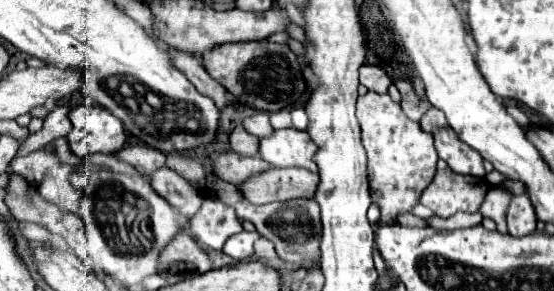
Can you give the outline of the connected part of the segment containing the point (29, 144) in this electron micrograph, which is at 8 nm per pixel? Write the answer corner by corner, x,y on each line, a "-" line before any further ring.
65,105
53,107
51,113
45,117
43,129
37,131
37,133
33,133
33,135
29,135
29,137
25,139
25,143
21,145
17,157
33,153
33,151
41,149
43,145
51,143
51,141
57,139
57,137
65,137
65,135
71,131
71,121
69,121
67,113
69,113
69,107
65,107

